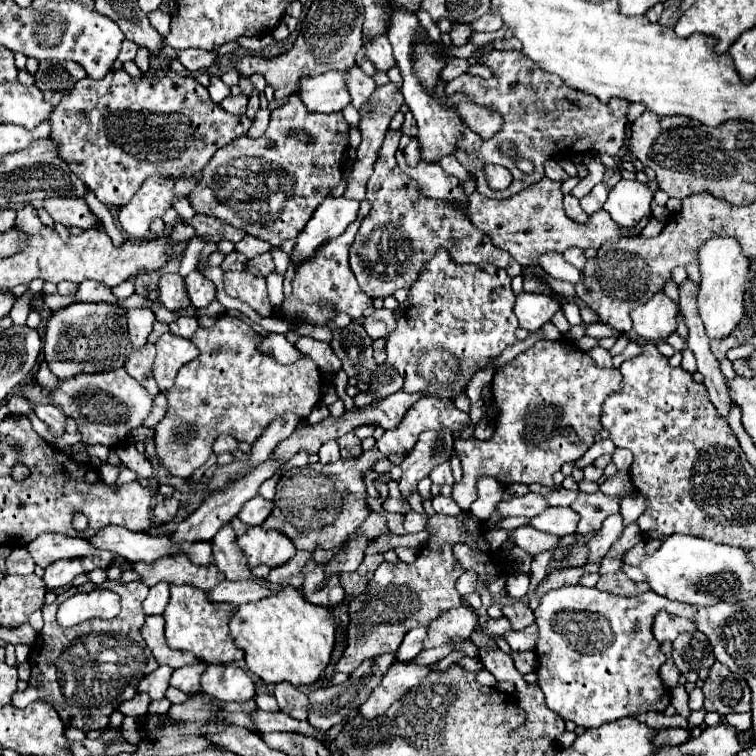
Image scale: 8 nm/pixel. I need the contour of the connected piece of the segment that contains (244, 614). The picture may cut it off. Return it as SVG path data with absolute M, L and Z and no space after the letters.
M289 585L271 597L241 605L231 617L229 629L237 647L245 651L249 671L265 683L287 681L295 687L315 683L329 665L335 645L333 613L327 607L307 603L307 599Z

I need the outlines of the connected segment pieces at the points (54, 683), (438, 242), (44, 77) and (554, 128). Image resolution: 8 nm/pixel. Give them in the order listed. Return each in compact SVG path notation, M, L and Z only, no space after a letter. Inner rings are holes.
M109 579L99 587L111 589L121 597L121 613L117 617L87 619L75 627L63 629L55 615L59 605L75 593L75 587L59 593L55 603L43 607L45 627L37 633L37 641L31 645L29 653L29 687L13 695L13 707L23 709L33 701L47 701L55 707L65 725L77 727L85 733L91 729L103 729L115 707L137 693L135 687L139 679L159 667L141 637L141 627L145 623L141 603L147 597L149 587L145 583L119 583Z
M389 131L385 135L381 157L375 163L375 171L367 183L367 201L371 203L369 215L363 219L359 233L349 249L349 263L357 277L359 287L371 297L389 297L397 289L409 289L423 265L433 259L435 251L447 249L455 263L491 263L505 269L511 277L521 275L521 265L497 249L489 235L483 235L463 213L445 201L437 201L421 195L417 181L405 175L397 161L395 151L399 147L401 131Z
M43 61L35 75L35 85L45 95L45 101L55 107L59 105L61 97L69 93L71 87L85 75L85 69L75 61Z
M489 51L479 57L481 63L485 63L495 77L485 81L481 77L473 77L469 73L453 79L447 83L445 93L453 95L455 91L463 91L469 95L475 103L489 105L497 109L503 115L503 129L489 141L477 139L477 135L465 127L465 135L459 141L459 149L455 157L459 163L471 171L477 177L477 191L491 199L505 199L515 195L517 191L529 187L531 183L543 179L543 163L547 159L557 157L577 157L585 153L607 153L615 155L625 139L625 123L627 123L627 107L629 103L623 99L611 99L611 103L601 103L593 95L585 95L581 91L569 89L557 75L545 73L539 65L531 63L523 53L519 51ZM511 143L517 147L515 157L503 155L501 145ZM519 159L529 159L535 165L535 171L531 175L525 175L515 163ZM485 165L503 165L511 171L513 181L507 189L495 191L489 187L485 177Z

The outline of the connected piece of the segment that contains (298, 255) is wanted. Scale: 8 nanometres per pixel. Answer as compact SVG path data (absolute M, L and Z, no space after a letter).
M327 197L311 217L311 223L299 233L295 239L295 247L291 251L291 265L299 269L303 261L313 259L321 245L339 237L347 225L351 225L357 217L359 201L347 197Z

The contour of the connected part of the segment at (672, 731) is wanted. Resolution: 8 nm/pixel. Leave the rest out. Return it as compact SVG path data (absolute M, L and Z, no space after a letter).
M667 727L661 729L659 735L655 735L655 745L681 745L689 739L689 731L681 727Z

